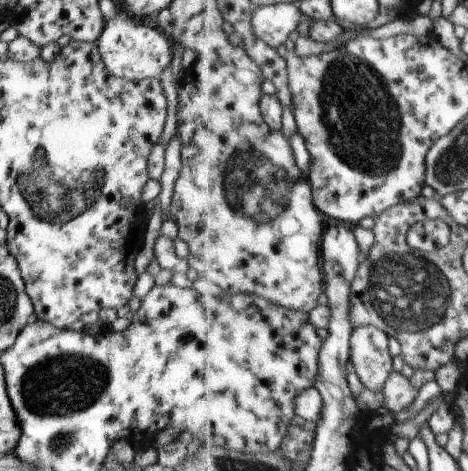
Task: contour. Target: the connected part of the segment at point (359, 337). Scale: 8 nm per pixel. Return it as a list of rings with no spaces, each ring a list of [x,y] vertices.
[[[366,325],[353,332],[350,361],[361,383],[369,390],[383,392],[394,372],[390,337],[376,325]]]

